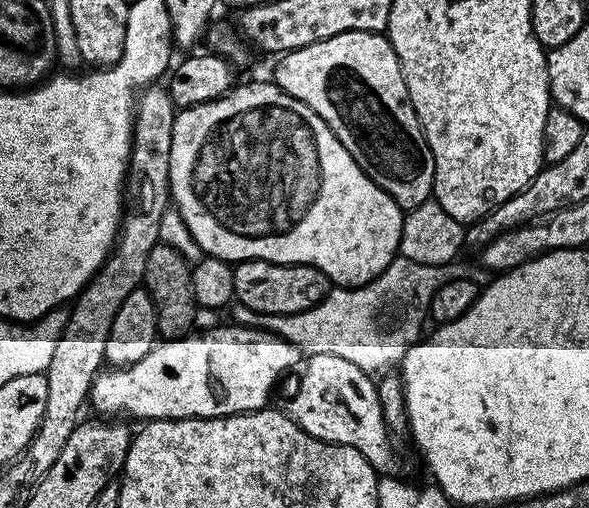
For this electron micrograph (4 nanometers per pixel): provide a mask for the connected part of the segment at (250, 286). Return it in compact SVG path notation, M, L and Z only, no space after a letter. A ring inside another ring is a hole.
M245 259L233 267L236 302L260 315L294 315L322 303L331 290L329 278L306 263L272 263Z

